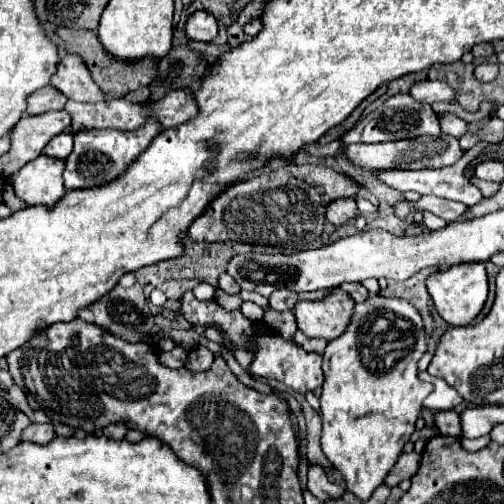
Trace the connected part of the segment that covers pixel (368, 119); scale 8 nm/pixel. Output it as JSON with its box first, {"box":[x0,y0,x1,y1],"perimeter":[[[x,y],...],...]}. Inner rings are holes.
{"box":[340,93,442,145],"perimeter":[[[400,93],[400,95],[394,95],[388,101],[384,101],[376,111],[366,115],[354,129],[344,133],[340,137],[340,143],[342,145],[350,145],[350,143],[356,143],[356,141],[380,143],[380,141],[414,139],[414,137],[420,137],[420,135],[436,135],[436,137],[440,137],[442,135],[440,117],[438,117],[438,113],[432,111],[430,105],[416,103],[408,93]]]}

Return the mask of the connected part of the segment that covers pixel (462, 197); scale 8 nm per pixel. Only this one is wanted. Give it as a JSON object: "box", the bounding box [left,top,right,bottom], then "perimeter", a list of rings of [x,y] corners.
{"box":[376,141,488,207],"perimeter":[[[486,141],[477,143],[471,149],[465,151],[464,155],[458,160],[456,165],[450,167],[440,167],[440,169],[420,169],[420,171],[376,171],[376,177],[380,181],[384,181],[386,185],[398,189],[398,191],[416,191],[420,195],[436,195],[436,197],[444,197],[444,199],[452,199],[452,201],[460,201],[468,207],[474,207],[476,203],[480,203],[482,193],[476,185],[472,185],[466,177],[464,177],[465,167],[475,159],[488,146]]]}

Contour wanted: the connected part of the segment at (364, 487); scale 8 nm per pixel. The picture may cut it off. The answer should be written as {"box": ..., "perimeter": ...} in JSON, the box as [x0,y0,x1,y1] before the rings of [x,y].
{"box":[320,295,432,501],"perimeter":[[[370,295],[370,299],[366,299],[364,303],[356,305],[352,323],[348,325],[348,331],[344,331],[344,335],[340,339],[334,339],[328,343],[326,351],[324,351],[324,385],[322,385],[322,395],[320,395],[320,413],[322,413],[322,451],[328,457],[328,461],[334,465],[334,469],[338,473],[342,473],[344,477],[344,485],[348,491],[352,491],[360,501],[368,501],[374,493],[376,487],[380,487],[384,483],[384,479],[388,477],[390,469],[394,467],[394,463],[398,461],[398,457],[402,455],[404,445],[410,441],[410,435],[414,433],[414,425],[416,419],[422,411],[422,401],[428,397],[428,393],[432,391],[430,385],[418,381],[416,373],[418,373],[418,361],[426,351],[426,333],[424,333],[424,323],[420,313],[404,299],[392,299],[392,297],[382,297],[382,295]]]}

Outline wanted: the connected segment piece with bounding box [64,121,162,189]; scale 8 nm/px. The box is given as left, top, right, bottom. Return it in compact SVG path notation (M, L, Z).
M148 121L144 127L140 127L136 131L92 129L92 131L76 133L74 151L66 157L64 187L66 189L82 189L82 187L96 187L96 185L110 183L112 179L120 177L126 171L128 163L132 159L136 159L160 131L162 131L162 127L156 121Z

